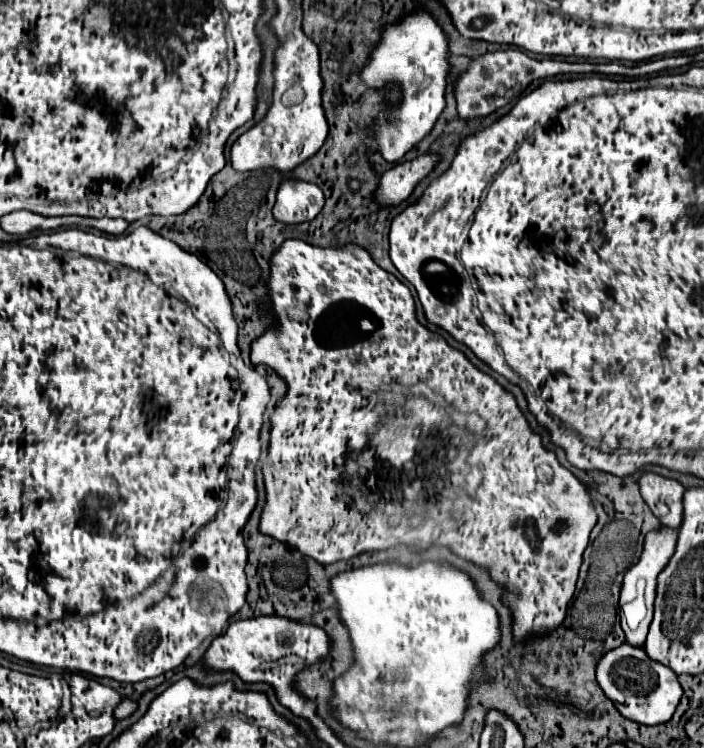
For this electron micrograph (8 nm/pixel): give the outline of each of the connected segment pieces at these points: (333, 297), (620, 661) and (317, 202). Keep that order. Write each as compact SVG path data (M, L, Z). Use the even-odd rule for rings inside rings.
M301 239L283 241L269 259L267 301L261 303L261 309L273 311L273 323L261 337L251 341L251 363L263 363L275 369L275 373L287 383L285 397L275 403L271 413L269 451L265 465L261 467L267 495L259 521L261 533L297 549L319 565L351 559L363 551L383 551L397 545L409 545L419 551L425 551L431 545L441 545L451 549L457 557L483 567L491 579L507 591L501 601L513 617L513 641L525 641L525 637L537 639L541 633L549 633L549 629L561 625L567 617L567 605L575 591L581 555L589 543L589 533L597 523L597 513L589 497L589 485L565 469L555 453L543 449L541 435L531 429L529 421L519 411L515 397L491 375L477 369L463 351L451 347L445 337L421 325L409 287L381 269L371 255L365 253L365 249L357 249L357 245L323 249ZM389 381L397 381L407 399L397 405L395 423L383 425L373 435L371 449L375 457L379 457L377 489L381 493L373 501L383 501L385 495L391 495L391 499L387 499L387 509L377 511L377 519L365 519L347 509L345 499L337 499L337 487L333 487L333 481L339 475L335 473L335 465L343 463L349 431L359 427L356 414L361 408L355 403L355 391L387 393ZM418 382L427 383L437 393L447 391L449 401L461 411L477 411L487 421L491 433L499 435L495 455L489 461L489 469L483 469L485 479L473 501L459 499L459 495L455 499L453 495L449 503L449 495L445 495L443 489L455 491L467 485L469 455L477 445L477 435L469 433L467 427L455 425L451 417L447 413L443 415L441 407L425 395L408 395ZM519 423L525 423L525 429L519 429ZM409 461L411 469L401 469Z
M623 643L617 649L607 651L597 661L595 675L597 675L599 687L615 703L619 713L643 725L659 725L659 723L669 721L683 695L677 675L671 673L667 665L653 661L643 651L643 647L633 647L629 643Z
M289 177L279 185L273 217L281 223L311 221L323 209L323 203L323 191L317 185Z

